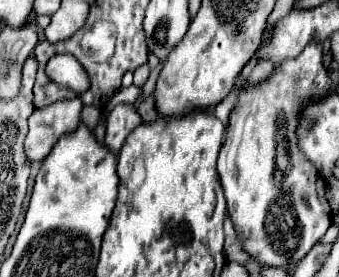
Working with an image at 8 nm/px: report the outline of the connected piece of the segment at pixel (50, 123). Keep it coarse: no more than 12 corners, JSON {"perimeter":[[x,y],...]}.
{"perimeter":[[59,101],[29,117],[25,155],[43,161],[81,125],[83,101]]}

